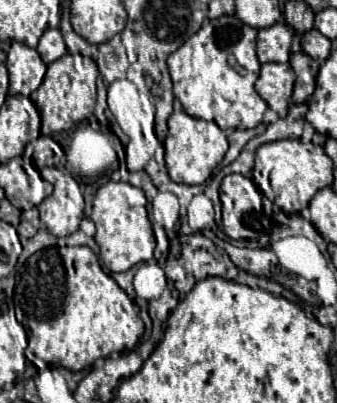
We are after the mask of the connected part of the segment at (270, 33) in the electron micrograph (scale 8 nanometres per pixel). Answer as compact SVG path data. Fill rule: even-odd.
M274 23L272 27L260 29L256 45L260 63L270 63L270 61L286 63L290 57L290 43L292 43L292 33L284 23Z

